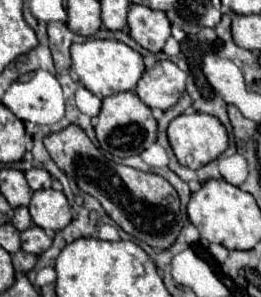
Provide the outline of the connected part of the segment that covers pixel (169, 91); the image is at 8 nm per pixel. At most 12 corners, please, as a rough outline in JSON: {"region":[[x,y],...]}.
{"region":[[173,61],[145,69],[135,93],[167,111],[183,95],[187,73]]}

